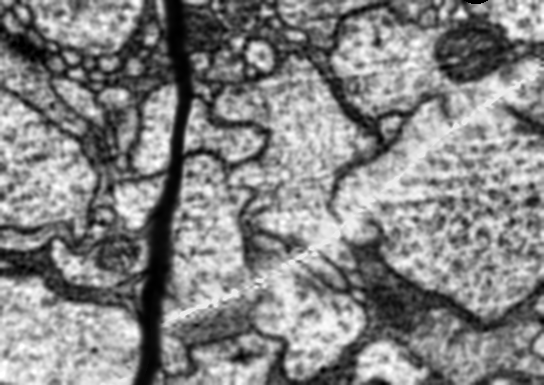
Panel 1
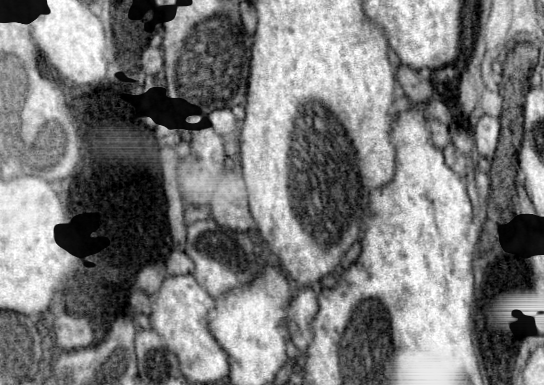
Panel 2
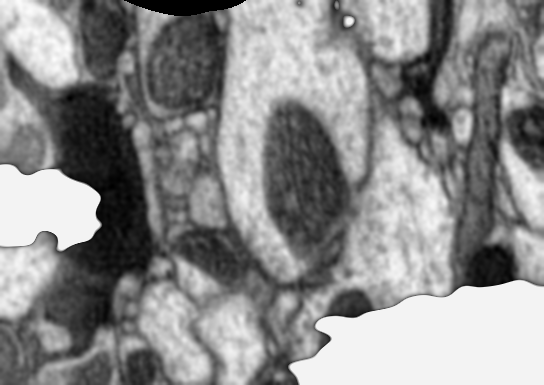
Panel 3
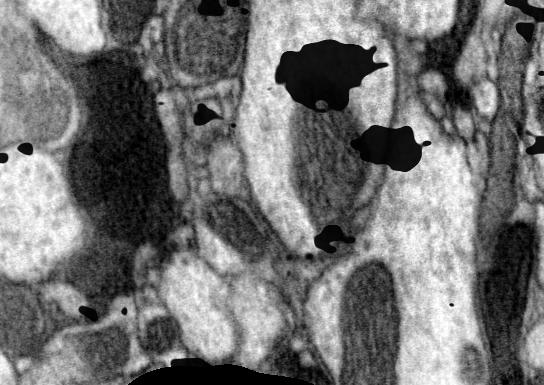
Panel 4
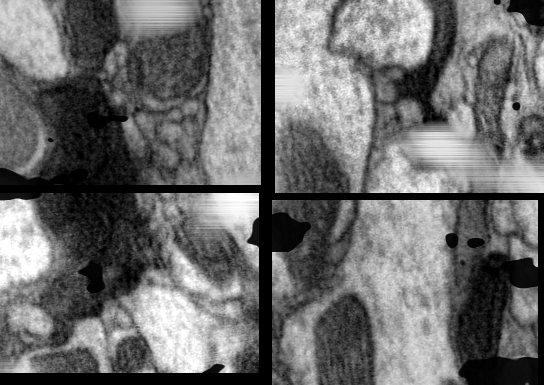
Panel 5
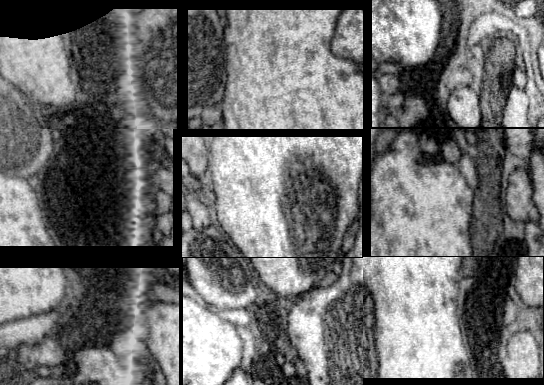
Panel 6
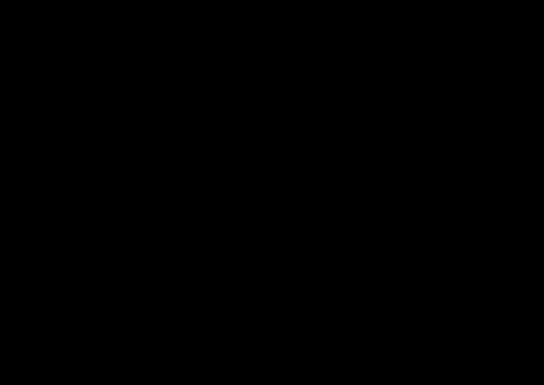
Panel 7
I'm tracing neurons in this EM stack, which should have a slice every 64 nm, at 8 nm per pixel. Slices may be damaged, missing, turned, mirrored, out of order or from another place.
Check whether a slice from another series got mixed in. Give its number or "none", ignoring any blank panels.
1

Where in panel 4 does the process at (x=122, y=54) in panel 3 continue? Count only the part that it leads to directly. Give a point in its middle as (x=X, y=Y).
(x=154, y=26)

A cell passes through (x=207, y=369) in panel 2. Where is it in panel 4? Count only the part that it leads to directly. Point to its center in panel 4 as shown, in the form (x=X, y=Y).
(x=197, y=298)

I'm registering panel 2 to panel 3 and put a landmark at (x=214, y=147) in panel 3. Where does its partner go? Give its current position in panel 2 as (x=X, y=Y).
(x=238, y=146)

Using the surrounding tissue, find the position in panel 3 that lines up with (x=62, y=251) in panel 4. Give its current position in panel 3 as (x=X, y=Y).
(x=42, y=286)

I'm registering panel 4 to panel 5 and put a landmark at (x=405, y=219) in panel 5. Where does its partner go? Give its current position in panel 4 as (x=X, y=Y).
(x=434, y=185)

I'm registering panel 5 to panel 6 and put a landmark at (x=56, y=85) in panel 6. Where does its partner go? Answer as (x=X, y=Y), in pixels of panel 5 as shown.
(x=49, y=61)

